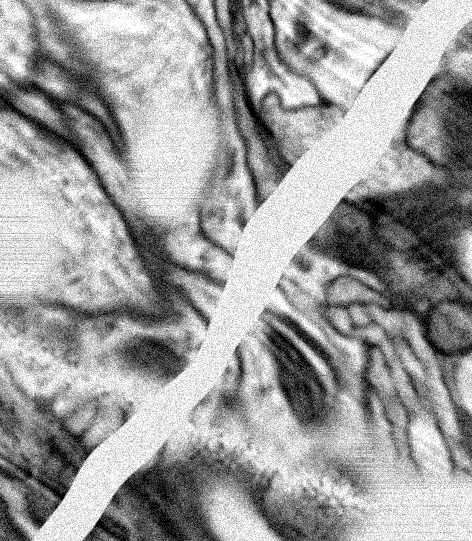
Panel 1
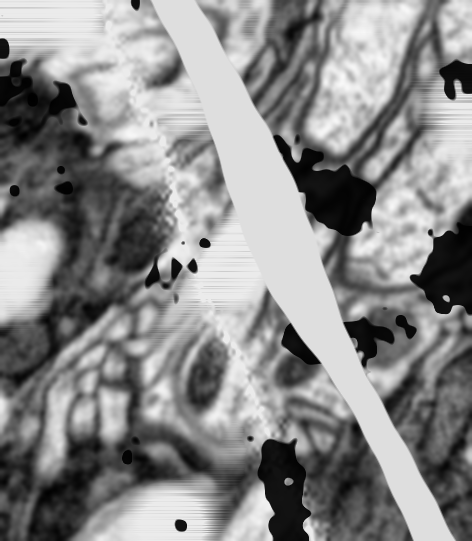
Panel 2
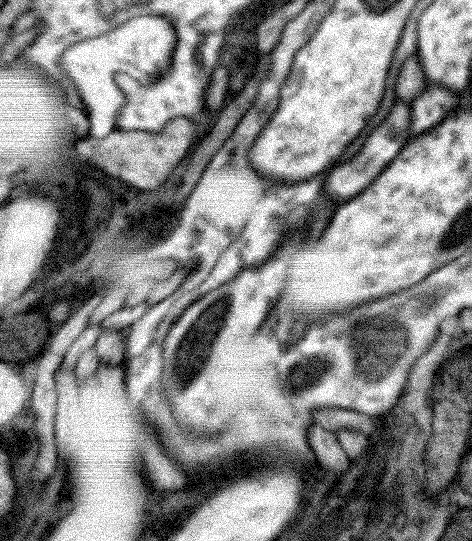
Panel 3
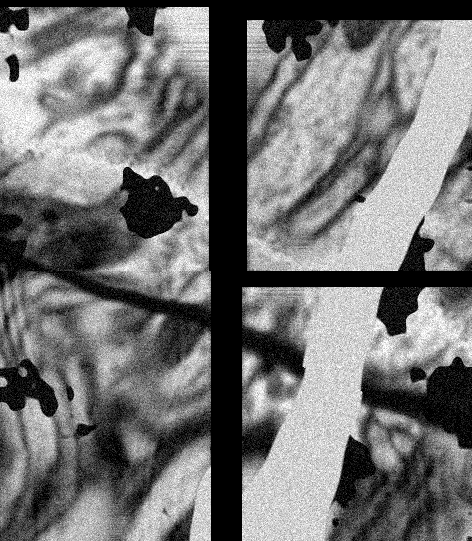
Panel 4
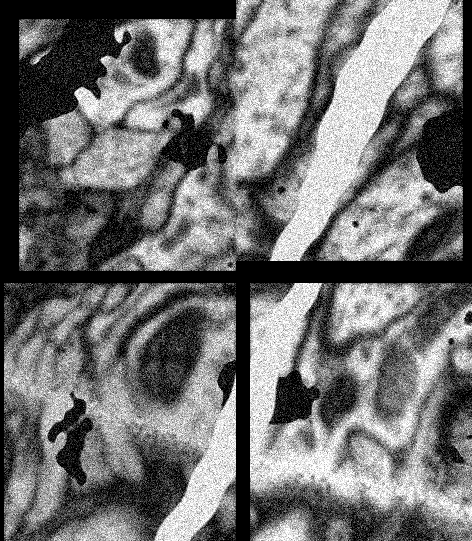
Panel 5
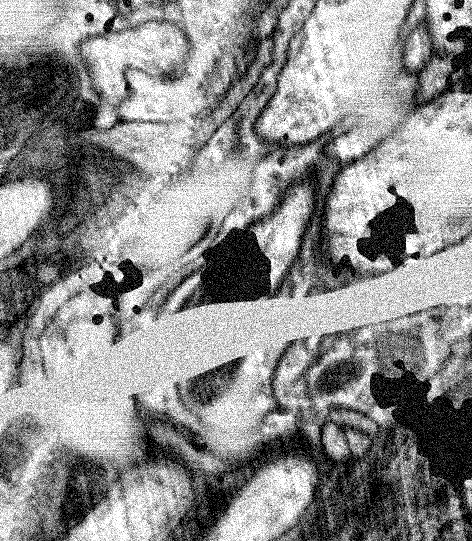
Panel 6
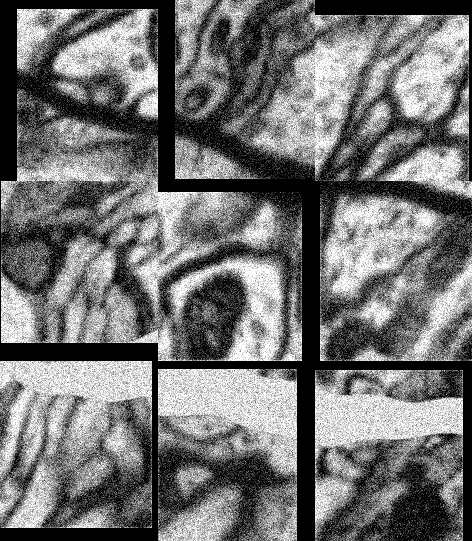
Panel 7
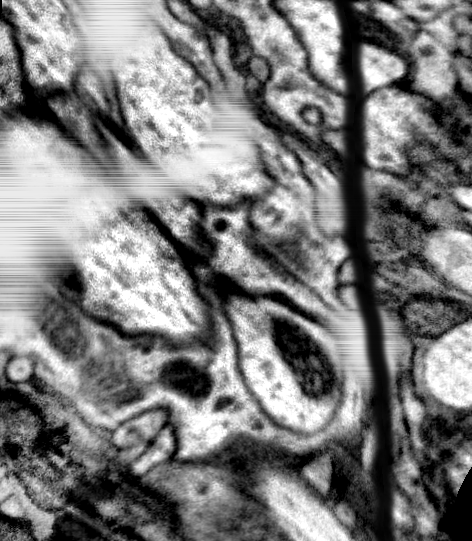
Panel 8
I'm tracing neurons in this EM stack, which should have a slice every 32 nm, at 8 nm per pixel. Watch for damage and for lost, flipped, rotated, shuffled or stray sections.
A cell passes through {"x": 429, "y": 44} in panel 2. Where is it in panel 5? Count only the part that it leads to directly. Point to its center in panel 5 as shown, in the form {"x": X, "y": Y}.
{"x": 415, "y": 88}

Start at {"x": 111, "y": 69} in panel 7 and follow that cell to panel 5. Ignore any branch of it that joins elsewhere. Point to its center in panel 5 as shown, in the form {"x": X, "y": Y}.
{"x": 151, "y": 50}

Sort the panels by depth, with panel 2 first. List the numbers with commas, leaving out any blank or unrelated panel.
2, 6, 3, 4, 1, 5, 8, 7

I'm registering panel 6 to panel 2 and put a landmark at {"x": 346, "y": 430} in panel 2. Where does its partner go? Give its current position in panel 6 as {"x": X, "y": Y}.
{"x": 381, "y": 433}

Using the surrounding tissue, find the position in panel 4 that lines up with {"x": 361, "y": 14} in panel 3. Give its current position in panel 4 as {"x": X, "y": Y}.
{"x": 347, "y": 48}

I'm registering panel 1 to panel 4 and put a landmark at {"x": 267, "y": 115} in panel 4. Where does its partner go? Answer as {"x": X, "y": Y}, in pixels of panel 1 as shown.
{"x": 214, "y": 54}

